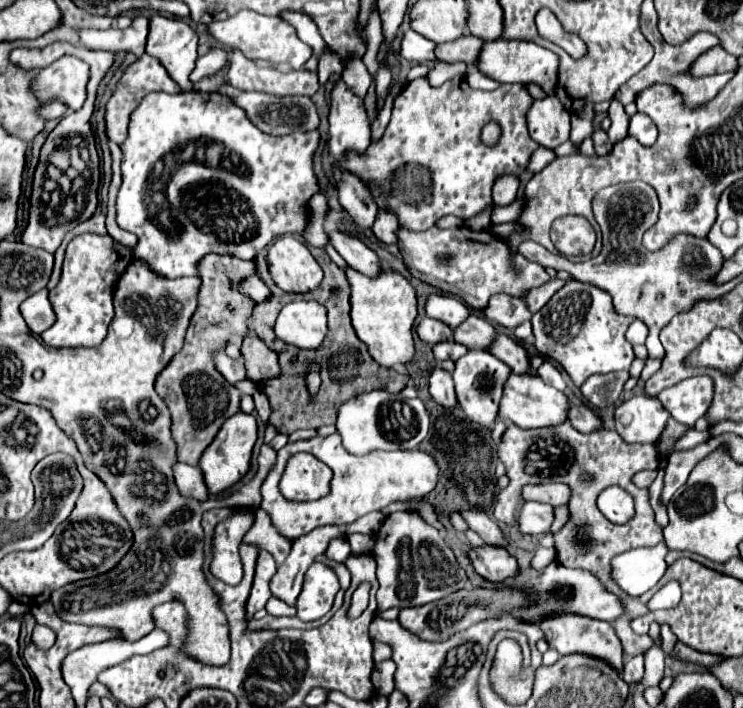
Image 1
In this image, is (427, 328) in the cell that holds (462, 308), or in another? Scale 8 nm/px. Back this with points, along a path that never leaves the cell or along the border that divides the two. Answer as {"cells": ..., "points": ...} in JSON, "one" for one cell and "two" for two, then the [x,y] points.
{"cells":"two","points":[[426,316],[431,317],[432,319],[438,319],[438,321],[443,321],[444,323],[446,323],[446,325],[449,325],[451,328],[453,328]]}

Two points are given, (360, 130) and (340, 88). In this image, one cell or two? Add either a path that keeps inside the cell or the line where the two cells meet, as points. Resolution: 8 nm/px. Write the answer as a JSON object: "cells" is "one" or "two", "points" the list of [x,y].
{"cells":"one","points":[[355,115]]}

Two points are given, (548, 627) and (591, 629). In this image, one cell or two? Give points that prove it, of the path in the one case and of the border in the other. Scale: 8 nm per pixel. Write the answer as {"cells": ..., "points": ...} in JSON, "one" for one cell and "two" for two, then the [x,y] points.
{"cells":"one","points":[[586,638]]}

